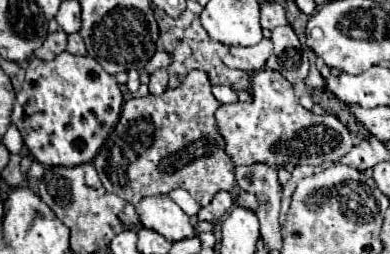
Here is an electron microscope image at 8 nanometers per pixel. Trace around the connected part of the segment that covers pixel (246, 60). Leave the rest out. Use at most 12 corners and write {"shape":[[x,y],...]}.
{"shape":[[272,41],[232,47],[224,57],[230,69],[254,73],[266,67]]}

